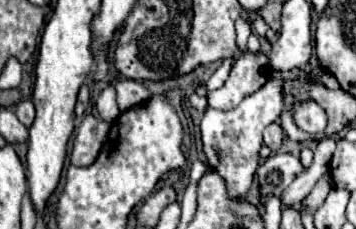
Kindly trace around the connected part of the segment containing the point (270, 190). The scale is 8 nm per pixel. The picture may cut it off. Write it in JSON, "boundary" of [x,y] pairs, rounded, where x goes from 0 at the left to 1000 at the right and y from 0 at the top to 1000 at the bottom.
{"boundary":[[[761,672],[739,716],[728,716],[722,734],[722,786],[728,786],[728,838],[733,838],[733,873],[744,891],[744,873],[756,856],[778,856],[789,865],[789,847],[801,838],[801,821],[829,786],[829,769],[851,742],[846,707],[834,681],[823,672]]]}

